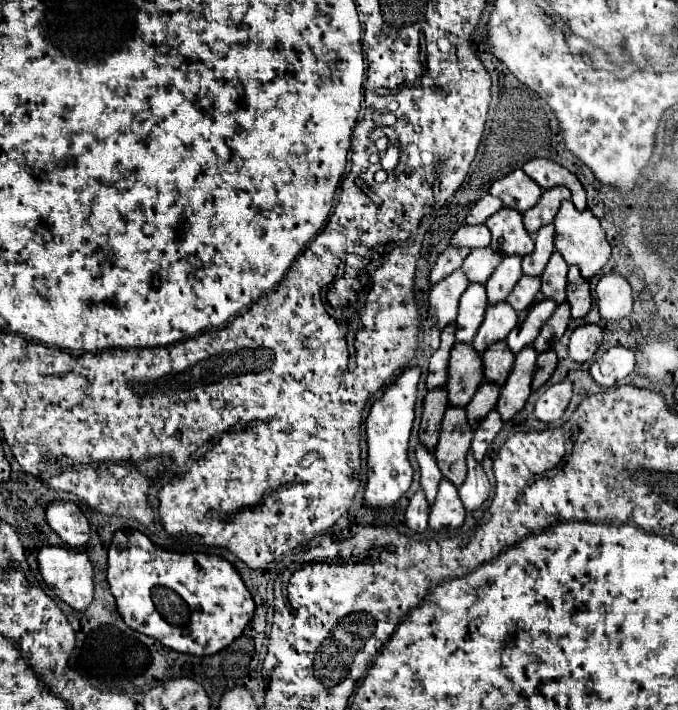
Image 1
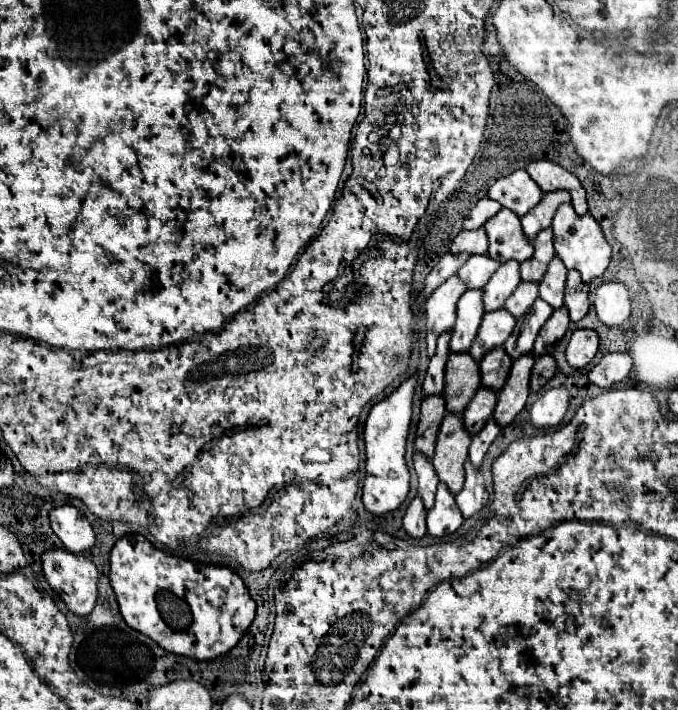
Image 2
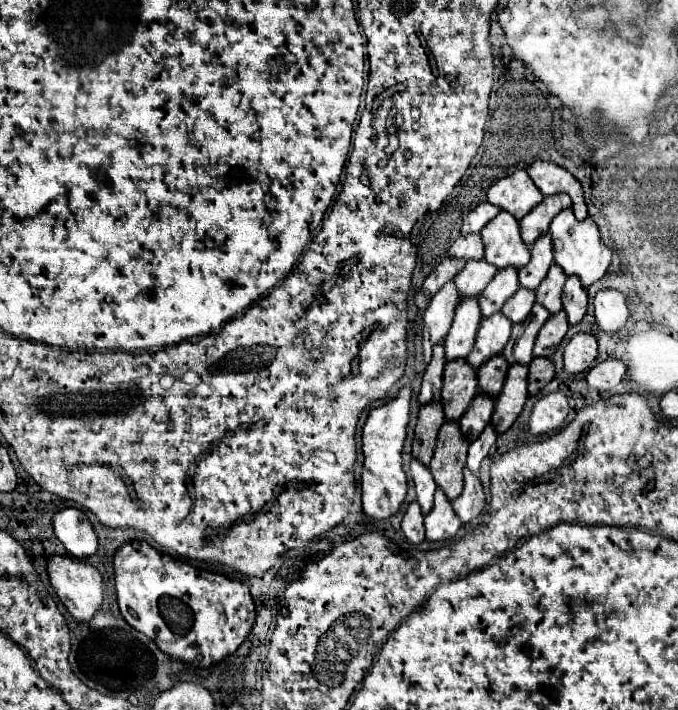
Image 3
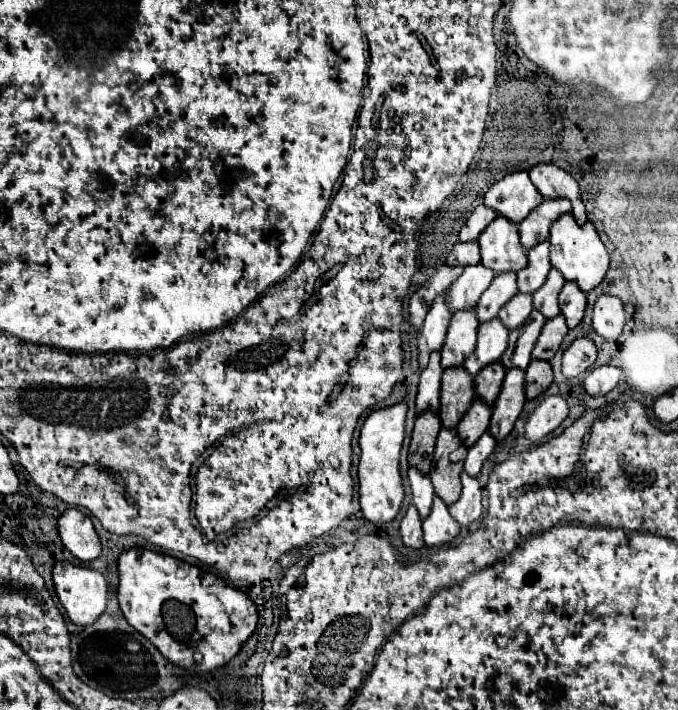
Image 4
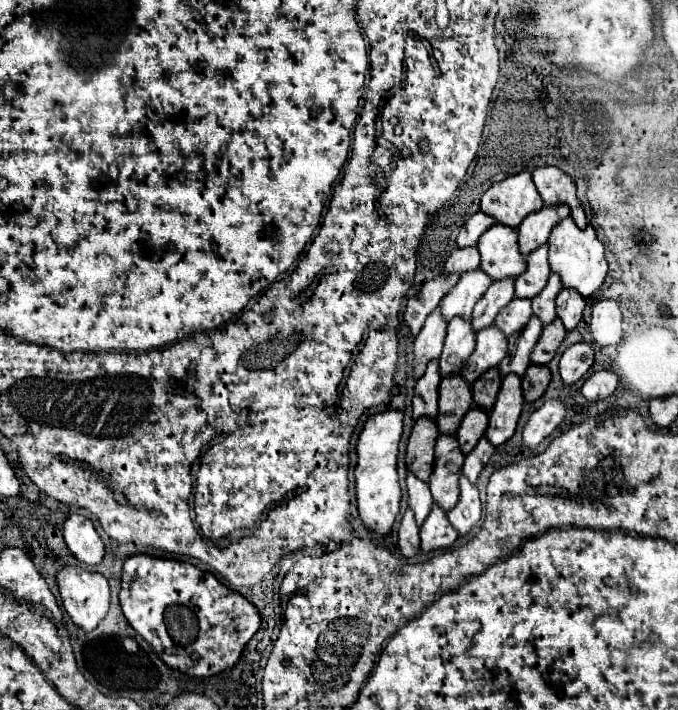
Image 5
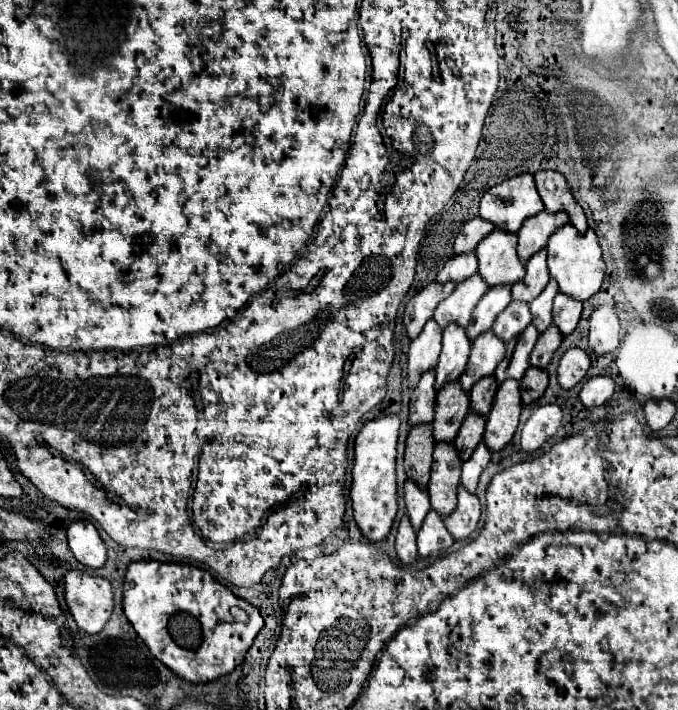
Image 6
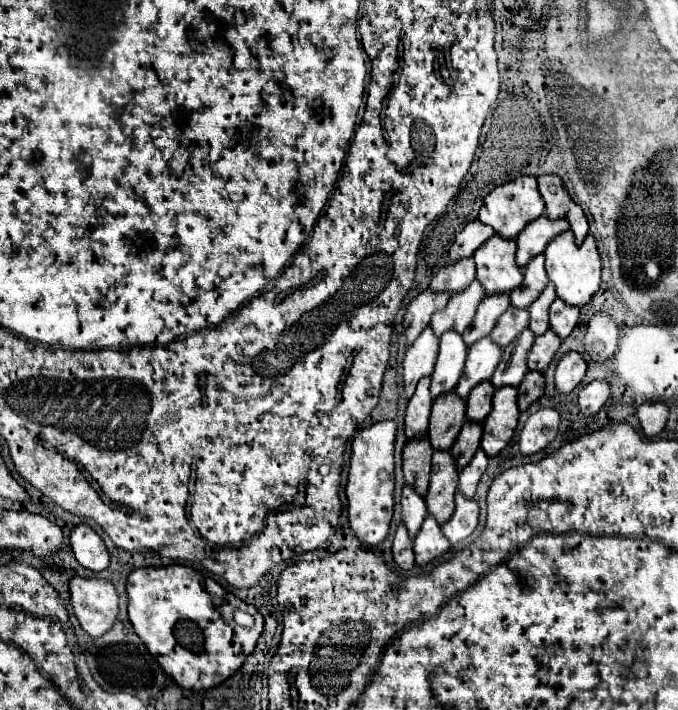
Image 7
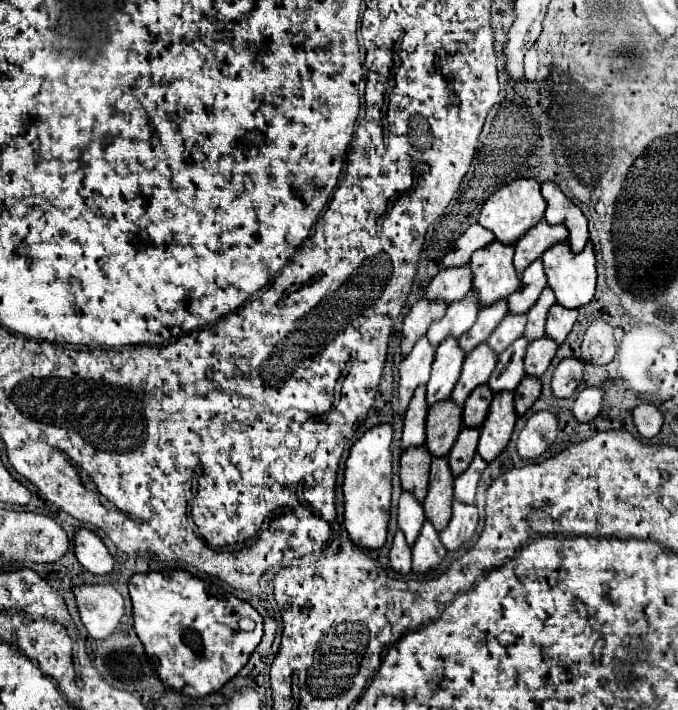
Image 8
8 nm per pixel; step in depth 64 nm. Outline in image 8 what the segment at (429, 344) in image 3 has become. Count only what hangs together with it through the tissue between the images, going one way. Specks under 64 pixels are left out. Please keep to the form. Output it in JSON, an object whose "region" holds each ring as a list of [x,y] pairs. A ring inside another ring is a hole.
{"region":[[[426,336],[420,338],[412,352],[400,362],[400,384],[398,384],[398,414],[404,416],[406,408],[408,408],[408,402],[414,394],[414,390],[422,384],[428,382],[430,378],[430,366],[432,366],[432,360],[434,360],[434,354],[436,350],[428,344]]]}

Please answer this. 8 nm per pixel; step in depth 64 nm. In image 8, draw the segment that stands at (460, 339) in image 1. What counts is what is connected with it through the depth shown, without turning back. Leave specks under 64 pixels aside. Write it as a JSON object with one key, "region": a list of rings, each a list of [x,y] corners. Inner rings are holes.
{"region":[[[444,340],[436,350],[436,358],[432,364],[432,374],[426,386],[426,402],[434,406],[450,398],[452,388],[456,386],[464,362],[464,352],[460,352],[458,340]]]}

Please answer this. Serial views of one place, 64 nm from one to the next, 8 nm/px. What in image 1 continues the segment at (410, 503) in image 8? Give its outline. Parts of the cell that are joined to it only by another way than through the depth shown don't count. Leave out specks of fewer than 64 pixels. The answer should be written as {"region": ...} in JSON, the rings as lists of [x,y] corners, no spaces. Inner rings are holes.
{"region":[[[418,446],[416,448],[416,462],[420,466],[420,476],[422,476],[420,478],[420,484],[422,484],[422,490],[426,494],[426,500],[428,500],[428,504],[434,504],[438,482],[440,482],[442,474],[440,474],[440,470],[436,466],[434,456],[424,446]]]}

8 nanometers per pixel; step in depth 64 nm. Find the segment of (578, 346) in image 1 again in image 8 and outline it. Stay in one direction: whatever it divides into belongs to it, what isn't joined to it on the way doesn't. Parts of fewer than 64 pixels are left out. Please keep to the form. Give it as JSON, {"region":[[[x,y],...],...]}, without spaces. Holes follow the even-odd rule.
{"region":[[[564,358],[552,376],[552,394],[556,398],[570,398],[582,382],[582,362],[578,358]]]}

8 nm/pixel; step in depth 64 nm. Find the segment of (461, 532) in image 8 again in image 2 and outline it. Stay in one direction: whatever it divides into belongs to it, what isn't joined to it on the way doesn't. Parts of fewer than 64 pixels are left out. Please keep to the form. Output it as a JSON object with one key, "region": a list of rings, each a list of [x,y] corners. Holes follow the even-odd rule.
{"region":[[[464,464],[466,468],[466,482],[460,494],[456,494],[456,504],[462,512],[464,518],[474,516],[476,512],[480,512],[480,508],[488,502],[488,492],[484,488],[484,480],[480,470],[472,468],[472,464]]]}

